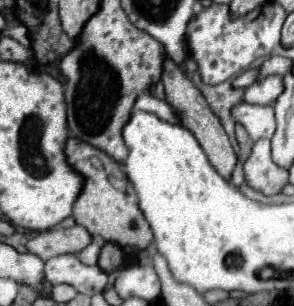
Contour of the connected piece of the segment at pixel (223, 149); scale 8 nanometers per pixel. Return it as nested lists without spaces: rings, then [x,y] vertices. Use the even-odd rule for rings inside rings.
[[[166,58],[164,62],[164,72],[162,72],[162,80],[150,88],[150,92],[156,96],[156,98],[162,98],[166,100],[168,104],[172,104],[172,108],[180,114],[180,124],[184,128],[188,128],[196,140],[200,142],[202,150],[208,154],[208,160],[212,162],[212,166],[216,168],[216,172],[224,178],[228,178],[236,166],[236,154],[228,142],[228,136],[224,134],[224,128],[220,124],[220,120],[212,114],[208,102],[204,102],[204,96],[200,94],[200,90],[188,80],[188,76],[184,74],[184,70],[180,66],[176,66],[170,58]]]

